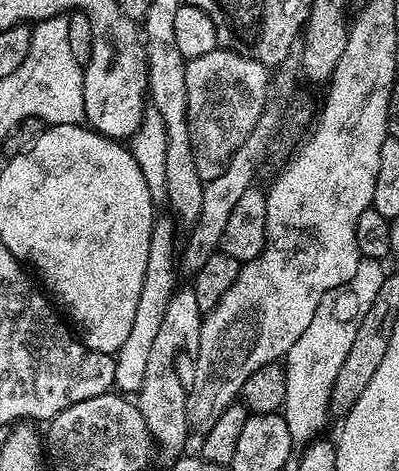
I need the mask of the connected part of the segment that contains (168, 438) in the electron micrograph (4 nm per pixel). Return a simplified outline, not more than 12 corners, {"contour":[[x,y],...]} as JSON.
{"contour":[[176,288],[149,352],[137,404],[167,449],[187,441],[178,357],[205,310]]}

